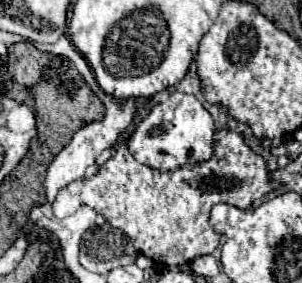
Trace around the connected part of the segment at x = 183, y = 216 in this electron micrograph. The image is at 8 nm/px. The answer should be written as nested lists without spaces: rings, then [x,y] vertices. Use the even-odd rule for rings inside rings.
[[[221,129],[215,137],[215,153],[209,161],[173,173],[159,173],[141,165],[133,159],[127,145],[121,143],[93,177],[75,181],[59,191],[53,213],[57,219],[63,219],[75,213],[79,205],[89,205],[115,229],[123,231],[145,257],[155,263],[185,265],[195,257],[213,253],[219,245],[219,235],[209,225],[209,211],[215,203],[231,203],[243,209],[273,187],[277,187],[277,183],[269,181],[265,159],[253,153],[239,133]]]

